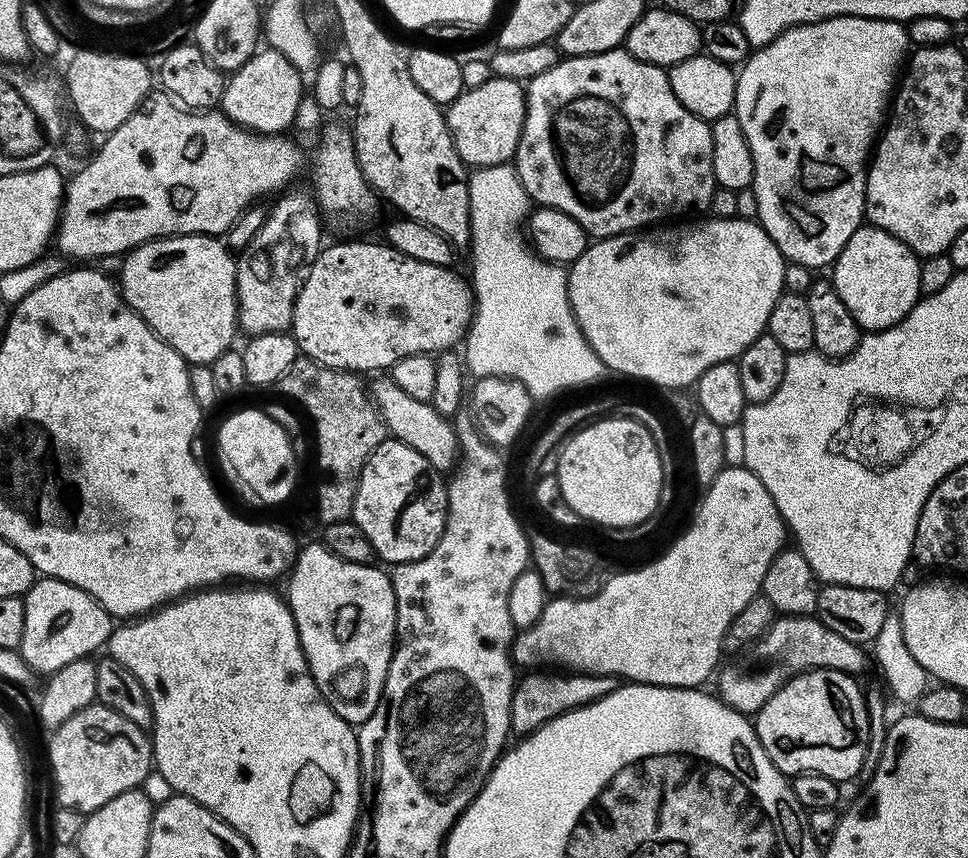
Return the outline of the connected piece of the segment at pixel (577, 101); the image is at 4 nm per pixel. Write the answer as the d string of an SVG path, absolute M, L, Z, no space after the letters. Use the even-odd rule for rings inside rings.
M623 47L615 48L613 52L603 52L593 56L570 56L561 59L550 70L538 74L538 78L527 81L524 102L524 125L514 157L518 178L524 189L528 191L529 197L537 205L553 208L562 214L570 214L570 218L574 218L574 222L578 222L578 226L582 226L589 237L621 236L624 232L647 229L657 222L687 217L684 216L687 212L700 212L696 214L708 212L710 202L714 198L714 190L718 187L714 178L712 125L701 116L686 110L682 102L678 102L665 69L634 58Z

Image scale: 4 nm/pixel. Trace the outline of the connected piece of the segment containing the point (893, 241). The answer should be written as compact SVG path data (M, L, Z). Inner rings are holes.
M862 226L846 242L830 271L830 283L836 287L838 298L846 302L846 310L854 314L854 322L865 333L881 332L902 322L922 296L918 282L920 260L916 253L881 228Z

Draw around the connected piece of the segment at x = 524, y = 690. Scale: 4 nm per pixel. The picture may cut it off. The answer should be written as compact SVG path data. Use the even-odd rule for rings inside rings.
M532 670L515 681L510 702L512 732L523 738L540 728L546 722L558 718L584 704L592 704L616 691L618 680L615 676L593 676L591 674L565 674L560 670Z

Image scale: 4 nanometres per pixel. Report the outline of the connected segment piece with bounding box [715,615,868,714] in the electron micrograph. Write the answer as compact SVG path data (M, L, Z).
M815 615L780 616L757 640L753 640L739 654L733 655L736 657L719 669L715 677L715 691L719 699L735 712L755 714L762 706L766 706L766 702L783 684L803 672L825 668L859 677L868 659L864 652L861 645L842 638L842 634L834 634L834 630L817 620Z

